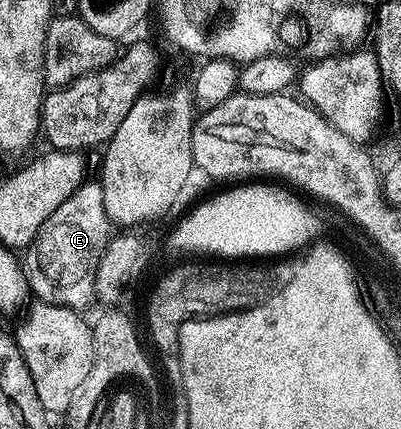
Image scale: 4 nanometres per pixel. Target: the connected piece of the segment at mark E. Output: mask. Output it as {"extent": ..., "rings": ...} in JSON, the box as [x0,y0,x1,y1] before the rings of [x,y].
{"extent":[22,180,110,311],"rings":[[[85,180],[42,223],[37,237],[23,254],[22,268],[29,290],[46,303],[84,311],[88,304],[93,304],[96,296],[96,272],[110,240],[108,229],[110,222],[104,202],[104,188],[99,180]]]}

